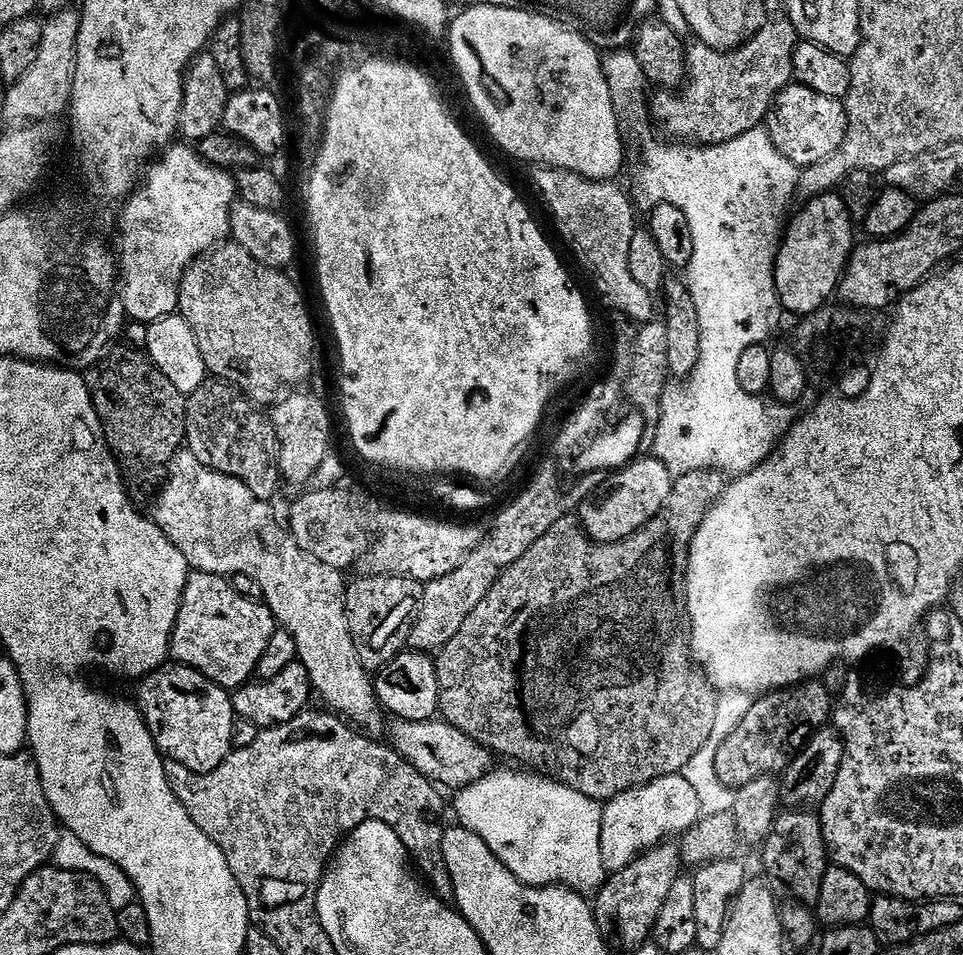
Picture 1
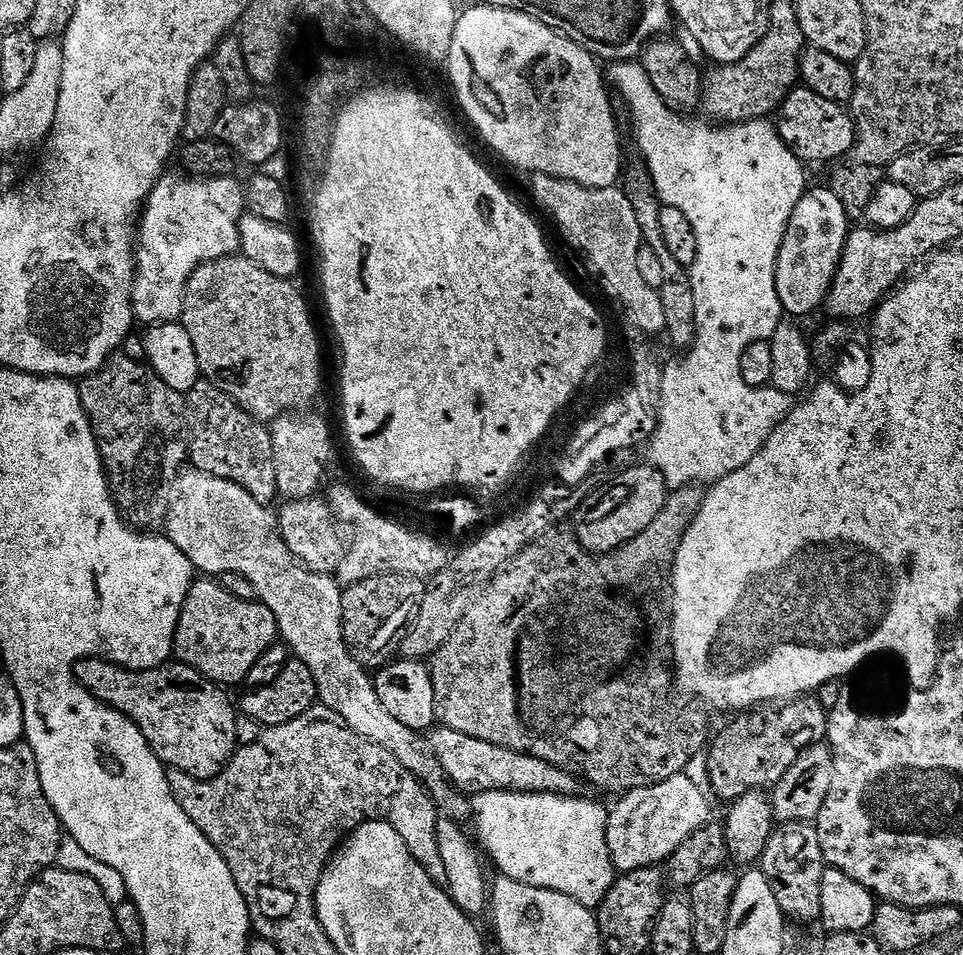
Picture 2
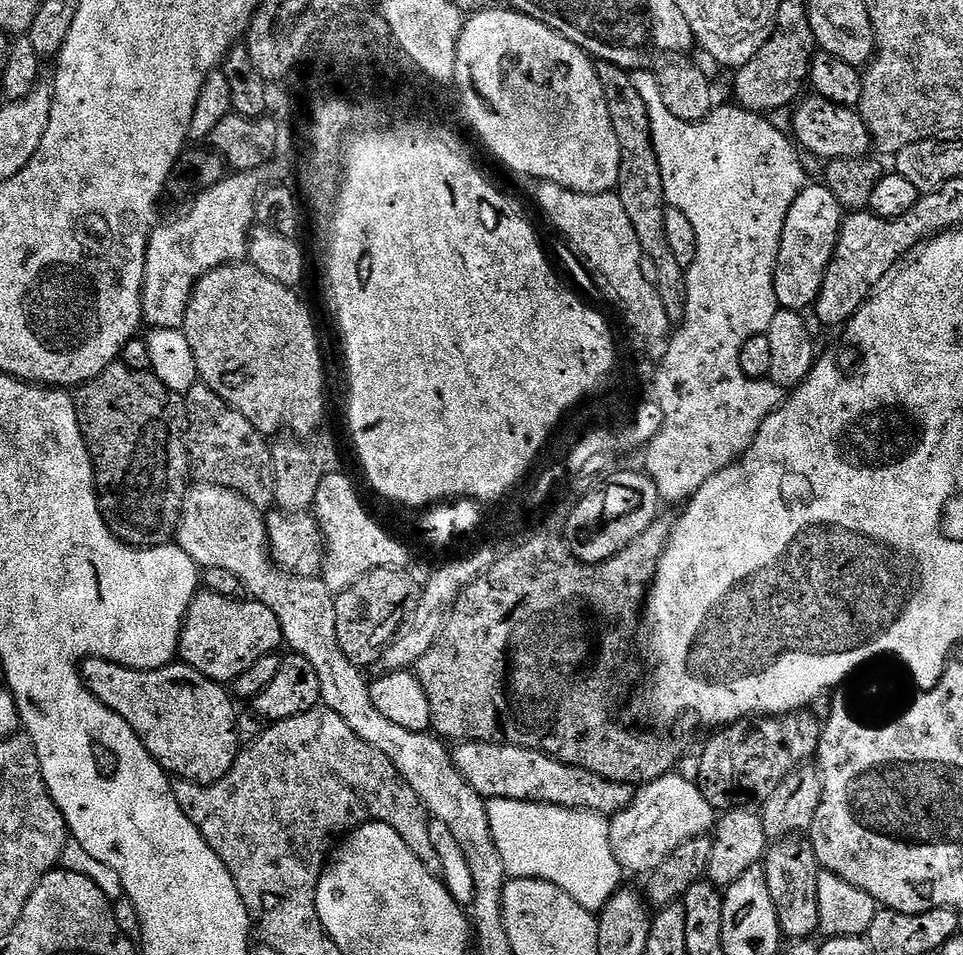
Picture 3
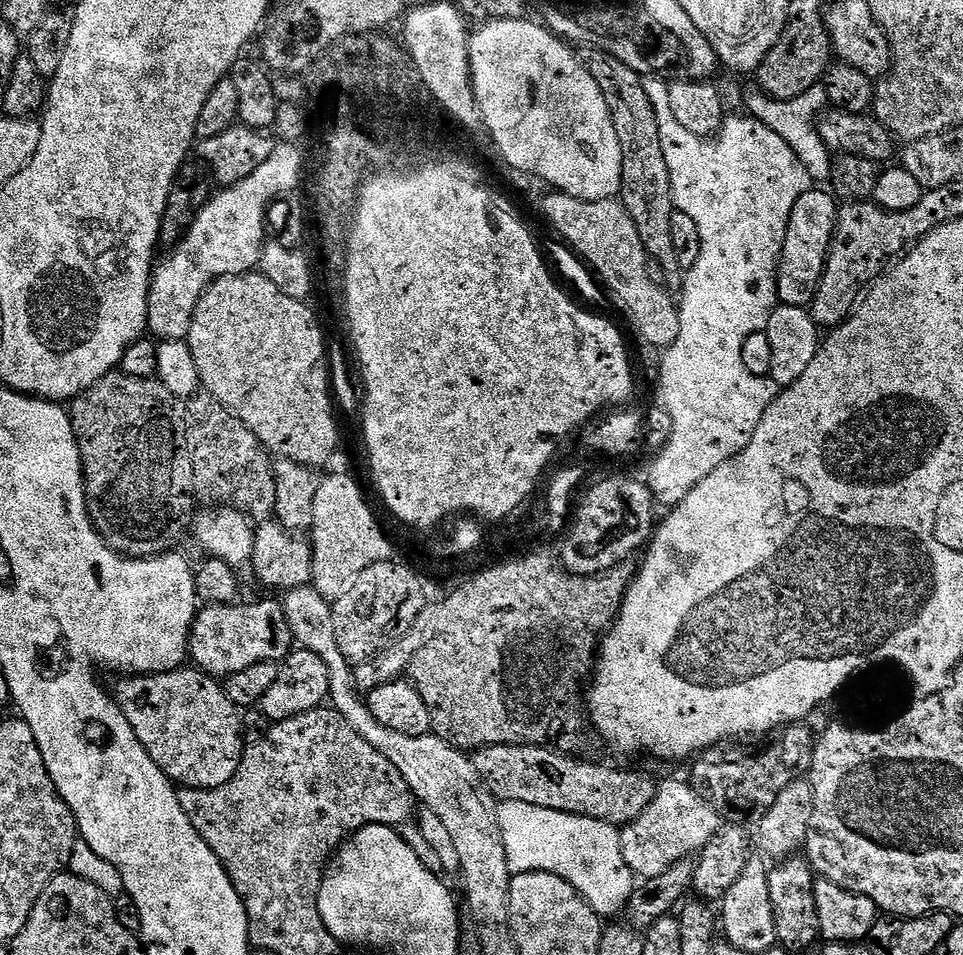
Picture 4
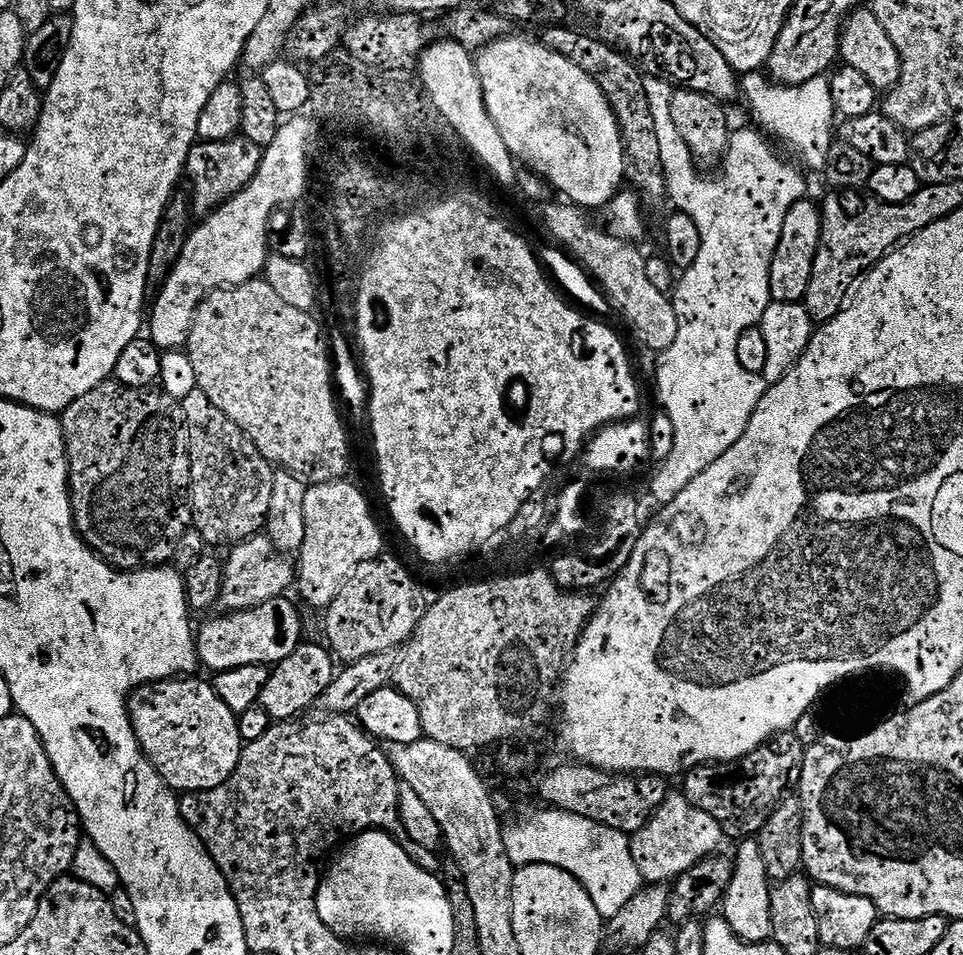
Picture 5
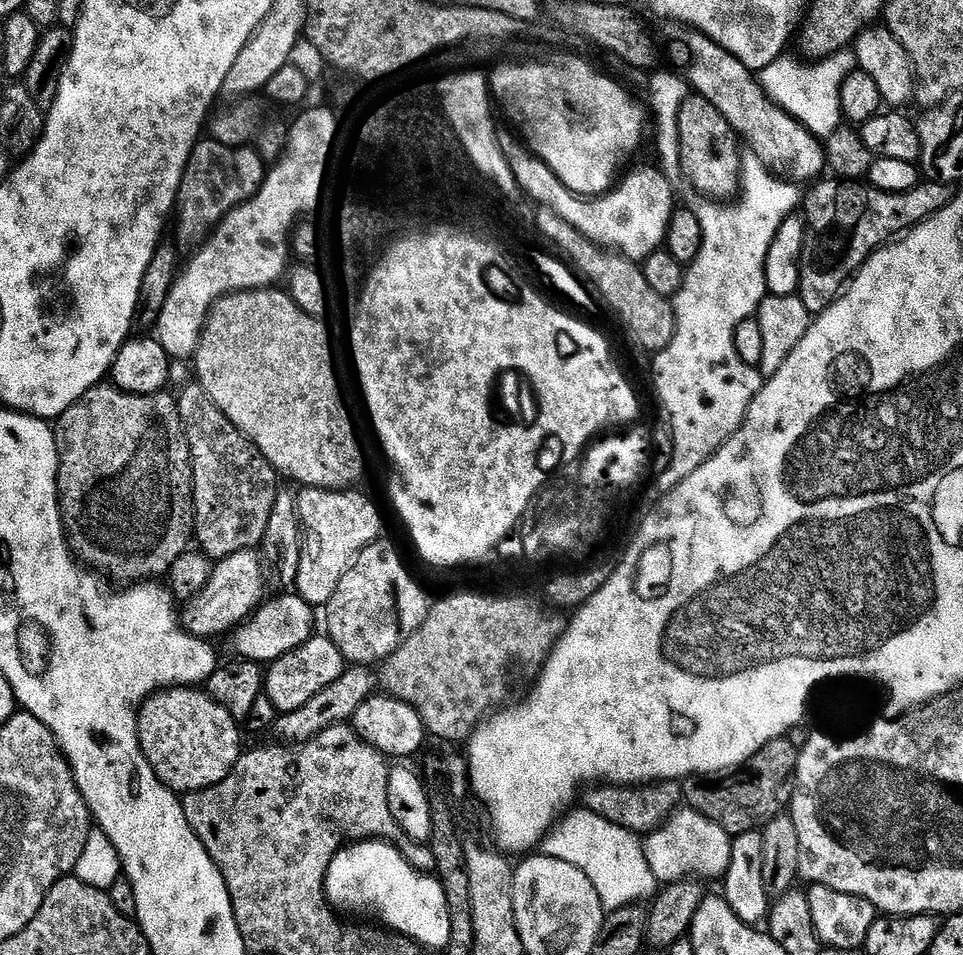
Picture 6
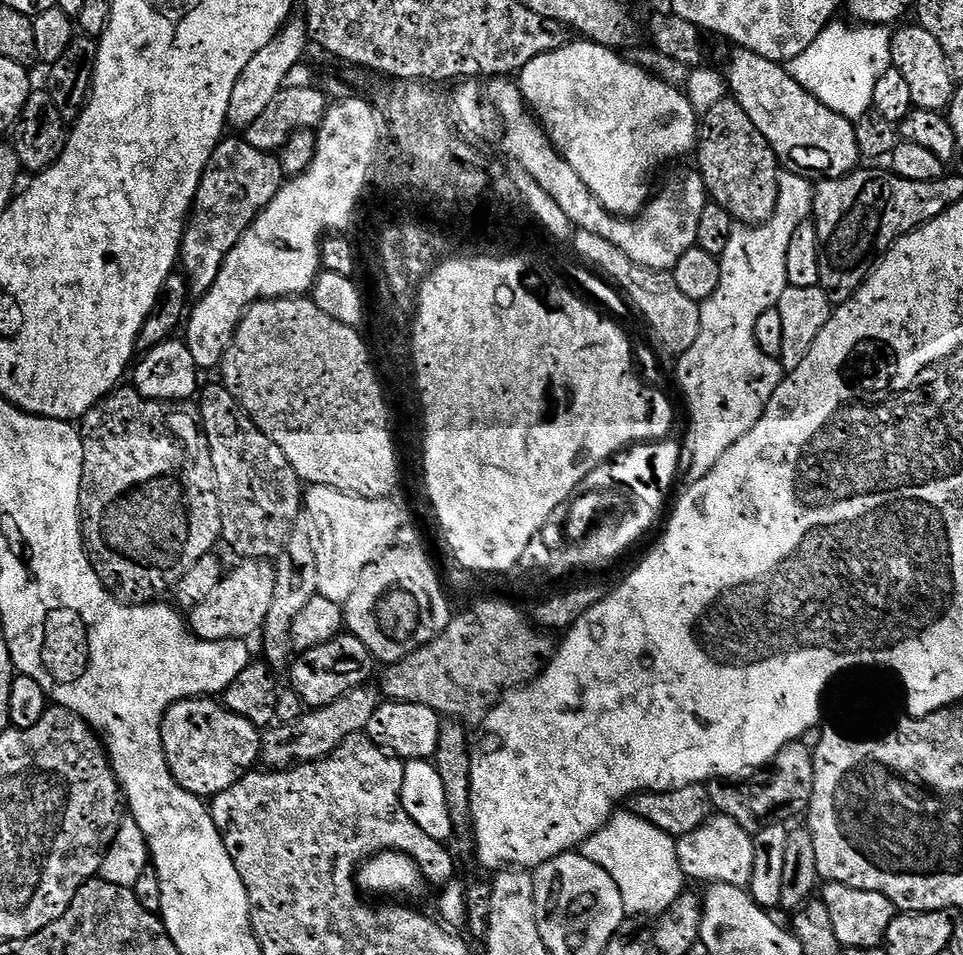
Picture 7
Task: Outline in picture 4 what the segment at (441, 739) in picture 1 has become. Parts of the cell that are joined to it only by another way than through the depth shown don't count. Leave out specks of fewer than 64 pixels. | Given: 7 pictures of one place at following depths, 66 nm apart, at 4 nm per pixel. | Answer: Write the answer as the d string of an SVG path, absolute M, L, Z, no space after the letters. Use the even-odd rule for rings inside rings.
M491 744L475 749L470 759L481 785L497 801L530 802L530 806L623 826L634 822L634 818L638 818L654 800L657 781L652 781L644 772L607 768L588 760L559 756L552 750L539 744Z

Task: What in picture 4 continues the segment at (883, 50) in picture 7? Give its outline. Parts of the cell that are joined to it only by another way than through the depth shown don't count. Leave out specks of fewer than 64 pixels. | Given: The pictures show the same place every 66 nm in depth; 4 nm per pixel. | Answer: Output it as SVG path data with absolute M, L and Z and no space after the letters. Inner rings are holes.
M820 86L804 92L795 100L773 100L759 90L749 91L746 96L747 111L766 126L770 126L770 130L774 130L774 134L778 134L778 138L782 138L782 142L786 142L790 150L794 150L794 154L798 154L802 166L806 166L809 177L813 181L821 182L827 181L833 159L830 150L822 142L816 121L825 104L824 90Z

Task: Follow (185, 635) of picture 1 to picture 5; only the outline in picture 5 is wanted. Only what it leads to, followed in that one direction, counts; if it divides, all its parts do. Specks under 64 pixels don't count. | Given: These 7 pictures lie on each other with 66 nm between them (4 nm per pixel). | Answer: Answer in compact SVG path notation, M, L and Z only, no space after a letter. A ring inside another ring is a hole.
M288 598L270 600L256 608L229 612L224 618L225 632L216 632L215 622L208 620L195 633L199 663L204 668L214 668L217 673L251 664L275 666L283 662L302 642L300 616Z

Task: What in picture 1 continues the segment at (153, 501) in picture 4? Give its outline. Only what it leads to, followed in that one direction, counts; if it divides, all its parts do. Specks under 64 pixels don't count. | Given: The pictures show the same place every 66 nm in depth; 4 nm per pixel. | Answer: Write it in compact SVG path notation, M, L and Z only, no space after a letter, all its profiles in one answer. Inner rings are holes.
M127 346L113 347L104 359L87 373L88 391L92 394L94 410L100 419L104 439L116 457L120 472L132 498L151 497L168 479L168 470L176 453L186 440L184 411L186 396L174 388L169 378L161 374L143 351Z

